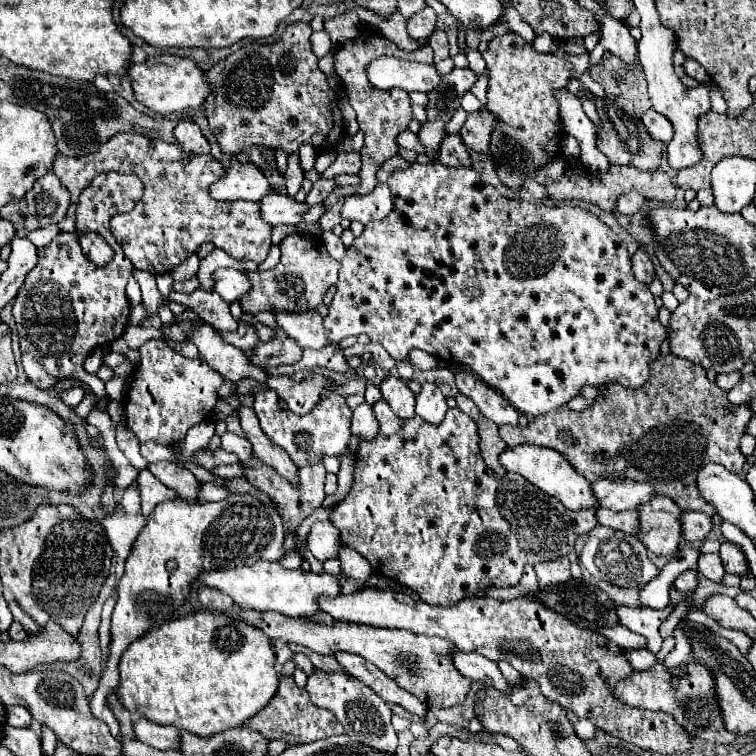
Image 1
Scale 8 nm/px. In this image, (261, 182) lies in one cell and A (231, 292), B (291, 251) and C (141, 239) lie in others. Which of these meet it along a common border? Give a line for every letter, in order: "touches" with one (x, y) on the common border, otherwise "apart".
A: apart
B: apart
C: touches (227, 199)

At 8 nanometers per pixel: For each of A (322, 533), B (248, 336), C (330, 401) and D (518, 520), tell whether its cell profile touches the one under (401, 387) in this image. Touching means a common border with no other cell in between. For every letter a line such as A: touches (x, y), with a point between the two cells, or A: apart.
A: apart
B: apart
C: apart
D: touches (395, 413)

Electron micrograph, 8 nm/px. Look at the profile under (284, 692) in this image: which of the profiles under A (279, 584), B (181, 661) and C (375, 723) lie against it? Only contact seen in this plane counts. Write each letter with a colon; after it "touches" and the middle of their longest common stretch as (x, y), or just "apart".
A: apart
B: touches (266, 704)
C: touches (324, 709)

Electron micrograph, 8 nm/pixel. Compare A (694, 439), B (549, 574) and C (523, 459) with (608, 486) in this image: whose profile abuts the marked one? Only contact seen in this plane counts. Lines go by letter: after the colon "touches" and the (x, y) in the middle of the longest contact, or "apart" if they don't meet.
A: touches (630, 479)
B: apart
C: touches (595, 496)

